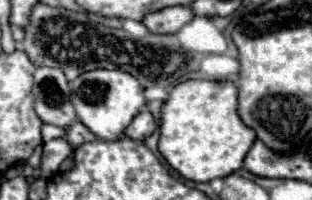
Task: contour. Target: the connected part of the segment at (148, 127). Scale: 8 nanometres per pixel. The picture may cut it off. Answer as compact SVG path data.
M142 109L134 117L134 121L128 125L124 135L128 135L130 139L136 139L136 141L146 141L154 131L156 131L156 121L154 121L152 113L148 109Z

